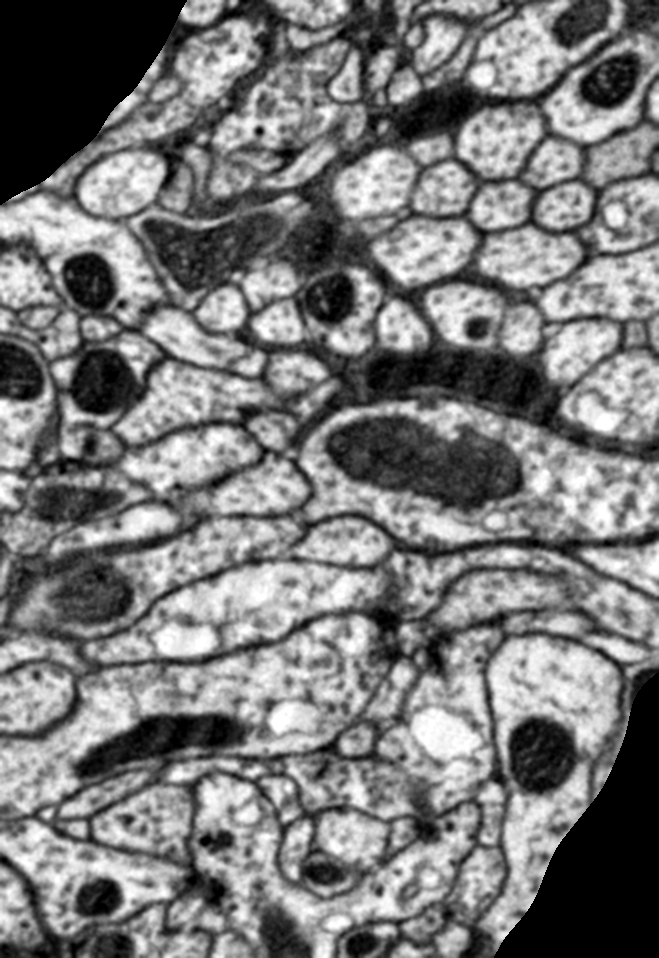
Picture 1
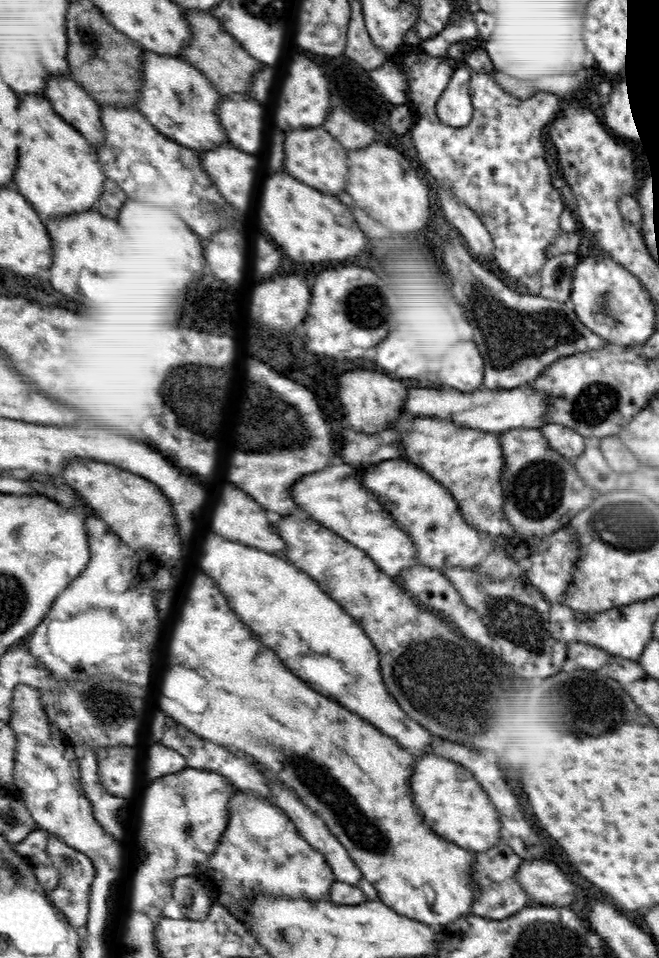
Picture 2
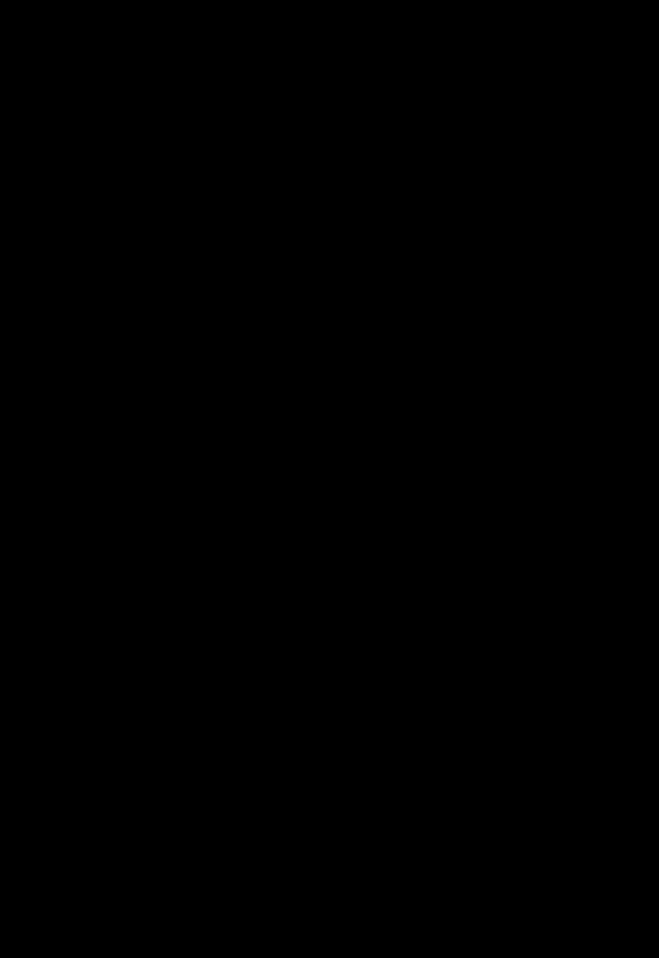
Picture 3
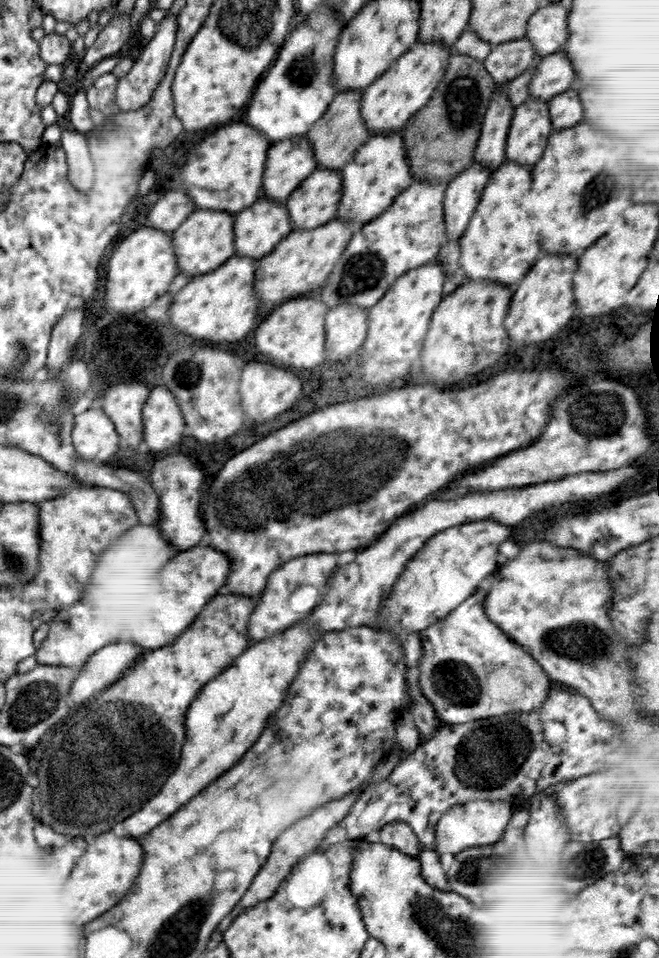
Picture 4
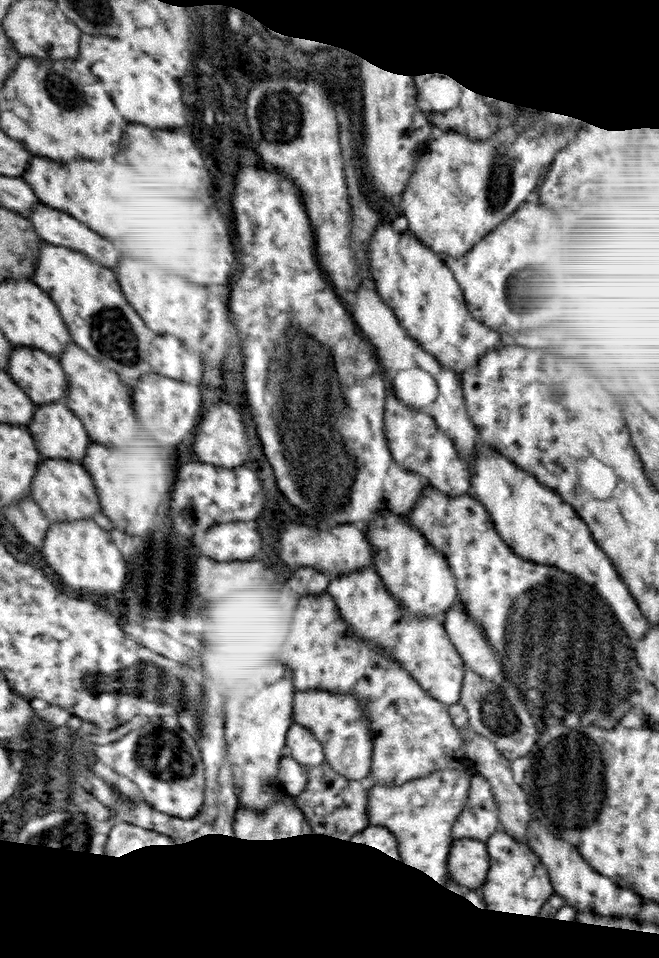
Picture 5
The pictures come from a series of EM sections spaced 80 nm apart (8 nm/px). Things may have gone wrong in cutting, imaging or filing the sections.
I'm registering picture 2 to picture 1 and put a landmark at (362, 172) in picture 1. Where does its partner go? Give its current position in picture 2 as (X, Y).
(397, 178)

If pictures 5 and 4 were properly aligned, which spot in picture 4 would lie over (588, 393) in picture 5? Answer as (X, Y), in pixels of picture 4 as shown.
(358, 755)

